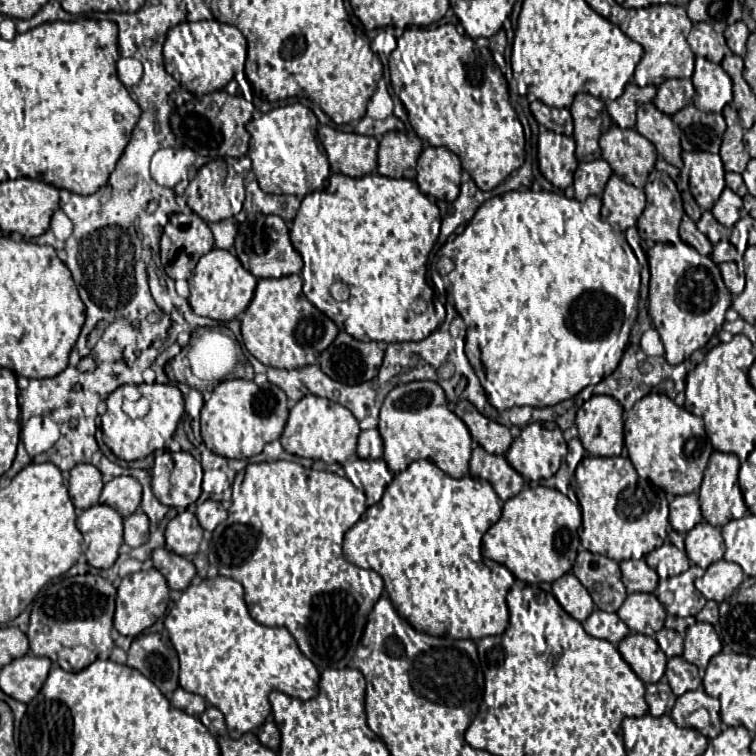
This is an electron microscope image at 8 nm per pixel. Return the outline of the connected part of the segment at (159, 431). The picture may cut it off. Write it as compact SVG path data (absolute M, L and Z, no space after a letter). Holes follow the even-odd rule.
M123 385L117 391L113 391L107 399L107 411L101 417L101 431L103 431L103 441L105 445L123 461L135 461L135 459L145 459L147 455L155 453L157 449L165 447L165 441L171 439L171 435L177 429L177 423L183 415L183 395L175 385ZM145 397L149 401L149 413L141 419L131 419L123 415L123 399L137 401Z

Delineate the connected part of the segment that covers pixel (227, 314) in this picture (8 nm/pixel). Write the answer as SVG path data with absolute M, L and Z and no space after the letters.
M211 249L207 255L199 259L193 271L189 305L201 317L209 317L217 321L231 321L247 309L253 297L255 285L257 285L257 277L253 277L247 269L243 269L241 261L235 255L231 255L225 249Z

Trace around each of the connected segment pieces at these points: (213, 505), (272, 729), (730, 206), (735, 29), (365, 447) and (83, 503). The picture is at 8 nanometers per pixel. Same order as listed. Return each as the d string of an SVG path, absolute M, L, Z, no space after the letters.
M207 499L205 503L197 505L197 519L199 519L199 523L201 523L203 529L213 531L221 521L227 519L227 511L223 509L221 503Z
M271 717L259 727L257 737L259 737L259 741L261 741L265 747L269 747L269 749L273 749L273 751L279 751L281 735L279 735L279 729L277 729L277 725L275 725L275 721L273 721Z
M729 187L723 189L721 197L717 199L717 203L713 205L711 213L715 215L715 219L725 225L725 227L733 227L741 215L743 215L743 203L741 203L741 197L735 195Z
M737 21L733 25L729 25L725 29L725 39L727 39L727 45L729 49L739 55L739 57L745 57L745 43L747 43L747 37L749 37L749 29L743 21Z
M377 429L361 431L357 441L357 457L361 459L379 459L383 455L383 443Z
M81 463L71 469L69 497L79 511L97 505L101 489L103 489L103 479L101 479L101 471L97 467Z

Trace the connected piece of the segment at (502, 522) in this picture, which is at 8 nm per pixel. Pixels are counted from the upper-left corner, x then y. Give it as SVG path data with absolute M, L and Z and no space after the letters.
M549 487L523 489L503 505L501 519L483 535L483 555L505 565L519 581L553 583L573 567L579 549L577 529L581 525L581 509L569 497Z

